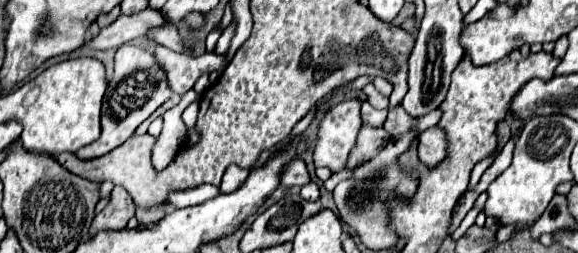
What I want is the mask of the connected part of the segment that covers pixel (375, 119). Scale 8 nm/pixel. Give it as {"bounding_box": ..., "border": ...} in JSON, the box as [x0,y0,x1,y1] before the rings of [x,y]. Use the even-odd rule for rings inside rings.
{"bounding_box":[361,101,387,127],"border":[[[363,101],[363,103],[361,103],[361,117],[363,117],[363,121],[365,121],[367,125],[371,125],[371,127],[383,127],[383,123],[385,123],[385,119],[387,119],[387,109],[379,111],[379,109],[371,107],[367,101]]]}

